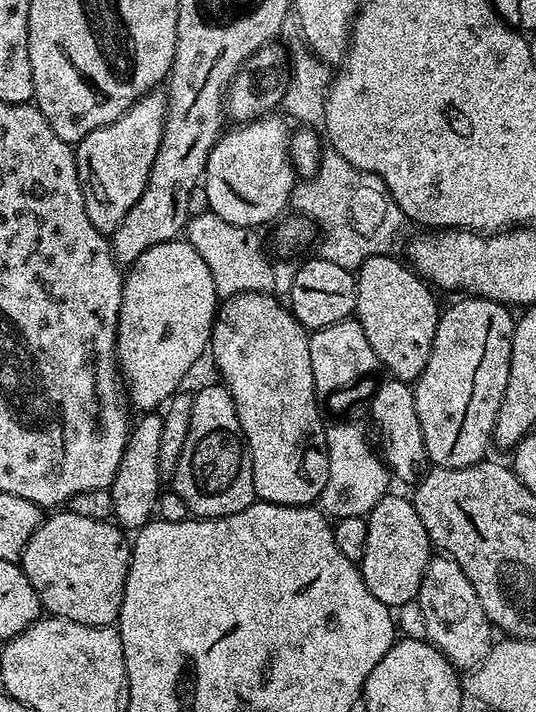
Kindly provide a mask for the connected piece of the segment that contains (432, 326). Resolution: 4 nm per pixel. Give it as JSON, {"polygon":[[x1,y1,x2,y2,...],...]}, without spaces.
{"polygon":[[385,254,371,256,360,264,355,273,354,316,360,321,362,330,366,330,366,339,370,346,374,346,374,354,380,360,383,371,388,371,389,377,415,382,430,358,442,308,432,297,433,289,401,260]]}

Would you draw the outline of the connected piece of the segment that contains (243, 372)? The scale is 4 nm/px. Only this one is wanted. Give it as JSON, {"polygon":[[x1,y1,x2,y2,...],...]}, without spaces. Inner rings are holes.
{"polygon":[[244,292,227,297,217,307,216,319,212,322,210,360,216,364,219,379,230,398,234,398,238,422,244,431,248,453,252,456,256,500,302,508,315,505,326,486,330,470,326,420,320,417,320,408,316,405,318,397,310,370,309,329,296,321,291,307,280,305,275,298,271,292]]}

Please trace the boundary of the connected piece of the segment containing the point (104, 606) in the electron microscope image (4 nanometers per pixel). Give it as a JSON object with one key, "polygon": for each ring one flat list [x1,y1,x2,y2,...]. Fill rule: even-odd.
{"polygon":[[56,510,49,516,49,520,41,519,22,557,24,573,38,594,41,609,86,626,115,625,132,561,129,537,106,520,82,518,82,514,67,510]]}

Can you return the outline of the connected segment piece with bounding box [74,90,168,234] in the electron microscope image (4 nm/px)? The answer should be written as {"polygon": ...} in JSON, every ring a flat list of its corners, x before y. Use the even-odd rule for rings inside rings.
{"polygon":[[153,90,145,94,126,114,114,122,86,134,75,145,78,178,84,185,84,205,94,230,110,234,130,214,130,206,142,198,154,158,158,158,158,146,162,142,162,130,168,101,165,93]]}

